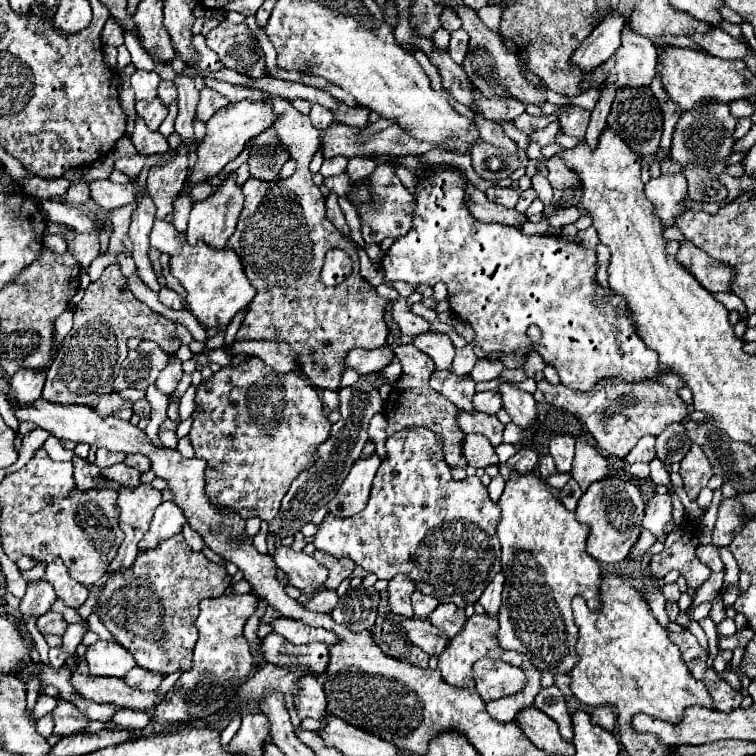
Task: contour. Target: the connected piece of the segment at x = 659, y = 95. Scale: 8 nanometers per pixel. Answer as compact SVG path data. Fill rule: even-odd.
M656 75L656 77L652 79L650 89L654 91L656 99L660 101L660 107L662 107L662 113L664 113L664 133L662 133L660 147L664 147L664 149L668 151L668 147L670 147L670 143L672 143L672 133L674 133L676 121L680 119L678 115L682 113L682 109L680 109L680 105L676 105L676 103L670 101L670 97L664 93L662 87L664 87L664 85L662 85L662 81L660 81L660 75Z

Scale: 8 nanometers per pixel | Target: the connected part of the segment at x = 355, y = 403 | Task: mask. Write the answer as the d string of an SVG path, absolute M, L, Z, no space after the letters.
M364 375L354 385L342 387L338 391L338 395L340 395L340 409L338 411L342 415L340 421L332 425L328 441L320 443L318 459L304 473L300 473L300 477L296 477L292 481L288 493L282 499L282 507L280 507L278 515L270 521L270 533L274 533L278 539L292 537L296 531L300 531L302 523L308 523L312 519L312 515L332 499L336 495L336 489L346 479L352 463L360 457L364 443L368 441L366 429L368 429L372 415L384 411L384 401L380 399L376 383L378 383L376 377Z

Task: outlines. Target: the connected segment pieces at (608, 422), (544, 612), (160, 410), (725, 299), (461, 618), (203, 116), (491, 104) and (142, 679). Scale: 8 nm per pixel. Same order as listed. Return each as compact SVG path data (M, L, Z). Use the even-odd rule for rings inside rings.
M620 377L598 381L590 391L572 391L563 384L553 385L546 379L538 381L538 389L544 391L544 399L558 409L574 413L594 435L600 449L610 455L624 457L644 435L660 435L668 425L682 421L688 415L686 403L676 391L656 381L624 381Z
M534 471L530 473L510 473L510 479L506 481L504 493L498 499L498 507L502 509L502 519L498 523L498 539L502 547L502 571L506 575L504 593L502 593L502 609L498 615L500 631L498 641L502 649L514 649L518 653L524 653L532 657L530 661L538 671L548 671L552 675L556 673L568 673L572 665L576 663L576 625L572 623L572 609L570 601L574 595L580 595L586 599L590 609L600 607L600 565L596 559L588 557L586 553L586 537L590 533L588 525L582 525L576 521L574 511L568 511L560 499L556 499L550 491L550 485L536 477Z
M150 385L150 387L146 389L146 399L148 399L150 405L152 405L152 415L150 415L150 423L148 423L148 427L146 427L144 431L148 433L148 437L150 437L156 445L162 445L162 443L158 441L158 427L160 427L162 421L166 421L168 399L166 399L164 393L158 393L158 391L156 391L156 385Z
M714 293L714 299L716 301L720 301L720 303L724 303L724 307L728 309L728 311L732 311L732 309L736 309L738 313L740 313L740 317L744 319L744 315L746 315L746 307L744 307L744 303L742 303L742 299L738 297L738 295L734 295L734 293Z
M446 603L446 605L438 605L436 611L432 613L432 617L428 617L428 621L434 627L442 629L446 633L446 637L452 639L462 629L462 625L466 621L466 615L464 615L464 609Z
M204 87L200 91L200 103L198 103L198 109L196 109L196 117L206 123L212 117L212 113L216 113L218 109L222 109L226 105L228 105L228 99L224 95L216 93L214 89Z
M474 87L476 93L476 109L490 121L514 121L518 115L524 113L524 103L510 99L510 97L480 97L480 91Z
M138 665L124 675L124 681L126 681L130 687L136 687L136 689L140 689L140 691L154 691L154 689L162 683L162 679L164 679L164 677L154 675L154 673L148 673L146 669L140 669Z

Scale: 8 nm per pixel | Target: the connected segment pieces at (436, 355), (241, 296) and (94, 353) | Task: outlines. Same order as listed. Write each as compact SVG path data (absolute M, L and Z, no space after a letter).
M424 331L420 337L414 337L414 347L424 351L434 363L436 369L450 369L454 359L454 345L446 333L436 331Z
M162 219L154 221L150 233L150 247L170 255L170 273L186 289L190 313L206 327L226 329L230 319L238 311L246 309L256 295L256 289L252 289L250 281L244 277L244 267L240 265L240 259L228 247L212 249L212 245L204 245L204 241L188 245L186 233L180 233L172 223Z
M108 265L102 277L90 283L84 293L84 299L74 307L74 327L64 337L56 359L48 367L42 391L44 401L96 407L98 397L112 391L112 377L116 377L116 369L120 369L126 357L126 343L130 337L160 341L170 355L180 347L174 323L154 313L146 303L132 295L118 265Z

